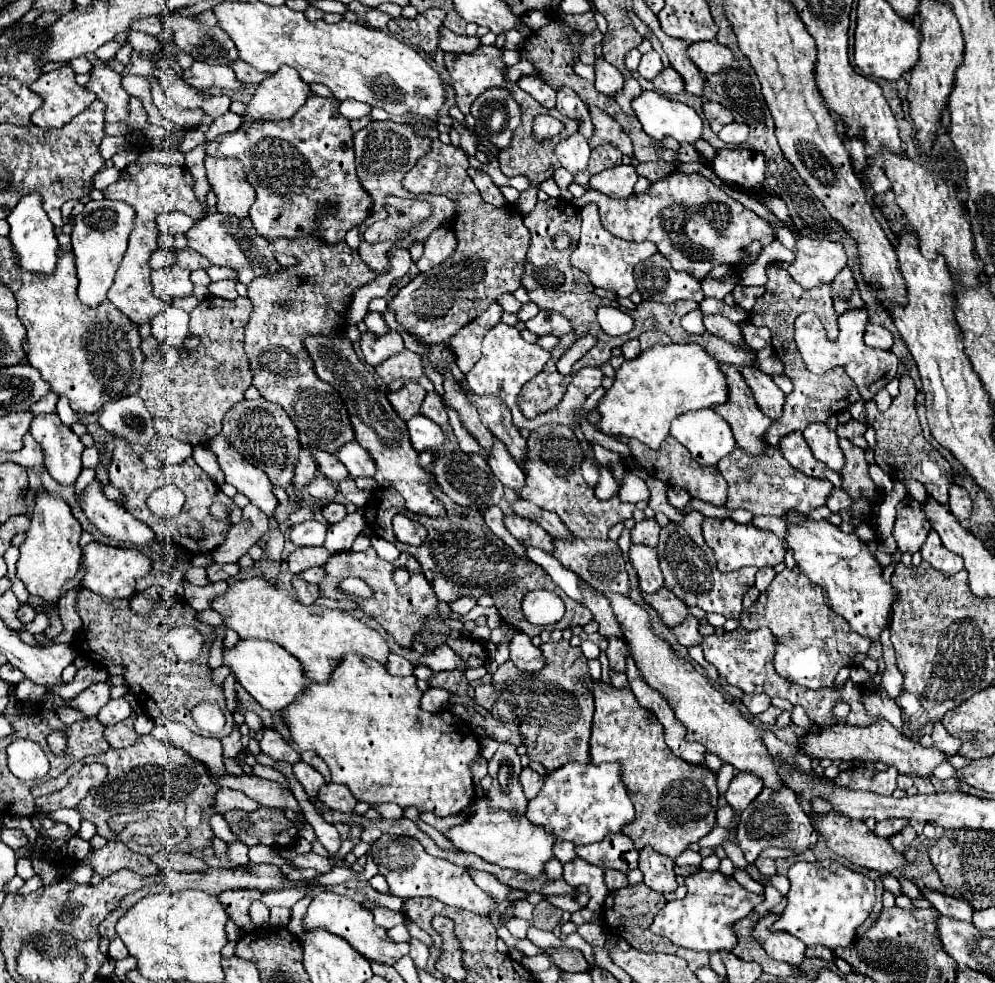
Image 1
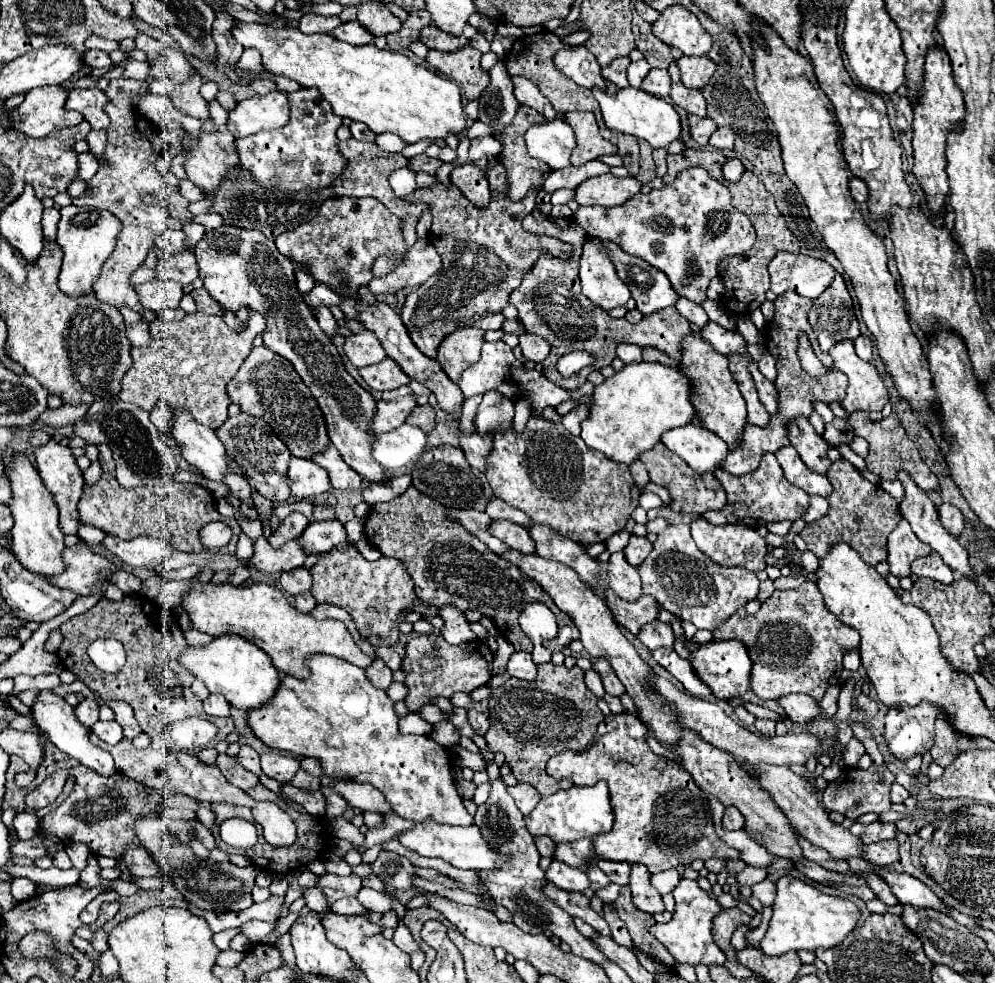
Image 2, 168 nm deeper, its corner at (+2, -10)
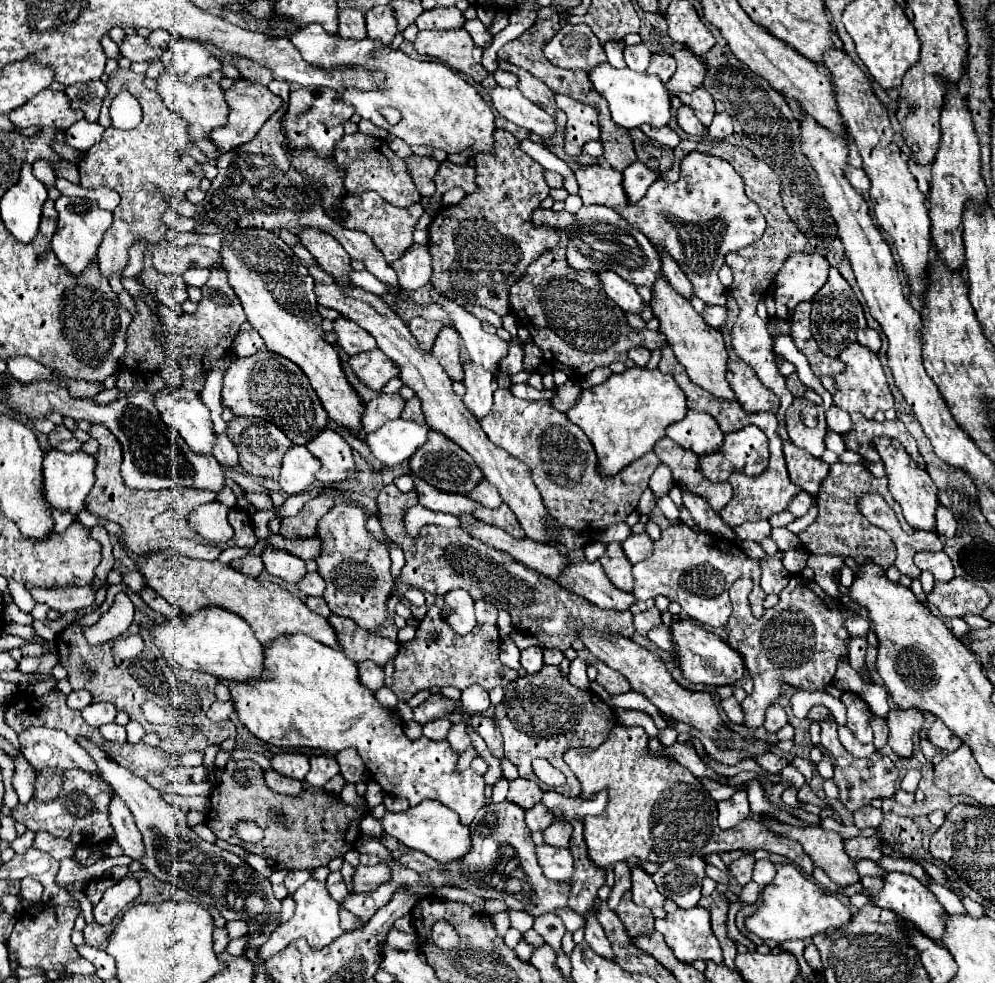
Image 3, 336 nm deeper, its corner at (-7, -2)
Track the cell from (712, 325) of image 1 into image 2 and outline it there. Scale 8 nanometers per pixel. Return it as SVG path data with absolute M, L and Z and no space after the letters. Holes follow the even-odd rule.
M681 296L681 298L677 300L675 308L679 310L679 314L681 314L683 318L687 318L687 320L693 322L693 324L697 324L699 328L703 328L703 326L707 324L707 314L705 314L705 310L703 310L701 306L693 304L691 300L685 300L685 298Z

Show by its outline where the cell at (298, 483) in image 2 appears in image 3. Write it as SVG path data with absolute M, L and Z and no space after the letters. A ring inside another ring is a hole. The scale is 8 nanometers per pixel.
M292 446L284 460L280 472L280 488L286 494L300 494L310 488L316 480L316 472L322 468L318 458L306 450L306 446Z

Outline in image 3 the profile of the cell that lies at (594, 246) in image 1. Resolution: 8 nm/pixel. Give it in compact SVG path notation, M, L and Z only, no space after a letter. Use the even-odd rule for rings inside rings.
M600 270L598 272L602 286L606 290L606 294L624 310L624 312L638 312L642 308L642 300L636 292L636 286L626 282L624 278L620 278L614 270Z

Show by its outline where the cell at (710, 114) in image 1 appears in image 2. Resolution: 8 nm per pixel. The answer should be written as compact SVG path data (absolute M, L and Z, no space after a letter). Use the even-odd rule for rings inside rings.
M687 116L687 124L689 124L689 132L691 132L691 138L705 146L709 136L713 134L713 130L717 128L717 124L711 120L711 118L697 118L697 116Z

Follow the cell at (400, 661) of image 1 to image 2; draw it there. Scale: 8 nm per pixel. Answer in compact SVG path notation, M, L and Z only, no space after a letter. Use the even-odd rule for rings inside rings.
M375 658L365 672L367 672L365 676L369 676L369 682L381 690L385 690L391 684L391 670L379 658Z

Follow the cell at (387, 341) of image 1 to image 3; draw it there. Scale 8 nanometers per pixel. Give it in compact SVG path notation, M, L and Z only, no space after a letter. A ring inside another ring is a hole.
M338 318L334 322L334 332L338 336L338 344L350 356L356 356L356 354L362 354L362 352L370 352L372 348L376 348L376 340L362 326L358 326L354 320Z

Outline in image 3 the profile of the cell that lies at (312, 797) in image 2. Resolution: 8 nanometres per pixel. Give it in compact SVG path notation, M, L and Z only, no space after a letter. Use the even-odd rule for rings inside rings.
M268 770L264 772L264 778L266 778L266 784L278 792L278 794L286 794L286 796L300 796L302 790L304 790L304 784L300 780L292 780L292 778L286 778L274 770Z

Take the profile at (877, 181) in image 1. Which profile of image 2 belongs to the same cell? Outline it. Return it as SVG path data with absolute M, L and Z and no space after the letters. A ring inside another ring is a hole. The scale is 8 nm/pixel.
M855 176L849 178L849 192L853 196L853 200L857 204L865 204L867 202L867 196L869 196L869 190L867 190L867 184Z

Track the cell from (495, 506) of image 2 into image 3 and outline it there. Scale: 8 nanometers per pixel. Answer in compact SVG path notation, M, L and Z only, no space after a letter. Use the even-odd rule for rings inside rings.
M482 480L482 482L478 484L478 488L474 488L474 492L468 492L466 496L470 496L472 500L480 502L480 504L486 506L486 508L498 508L498 506L504 502L502 496L498 494L498 490L496 490L488 480Z

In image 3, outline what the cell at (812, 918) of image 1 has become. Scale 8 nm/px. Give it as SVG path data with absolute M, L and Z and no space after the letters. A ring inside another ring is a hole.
M778 864L776 878L764 888L764 902L758 912L746 918L746 928L762 940L804 940L830 928L840 928L852 920L852 910L836 896L820 890L792 864Z

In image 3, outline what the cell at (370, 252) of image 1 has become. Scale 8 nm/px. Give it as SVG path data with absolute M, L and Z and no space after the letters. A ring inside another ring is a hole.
M344 134L342 140L336 144L336 164L340 168L340 172L344 174L344 188L348 194L362 194L368 190L378 192L384 200L388 200L390 204L396 206L412 206L416 202L420 202L420 192L416 190L412 176L408 172L406 162L396 156L388 142L382 138L372 138L366 134Z

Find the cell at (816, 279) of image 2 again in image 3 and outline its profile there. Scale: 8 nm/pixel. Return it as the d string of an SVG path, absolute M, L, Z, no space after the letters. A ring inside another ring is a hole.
M790 254L776 274L774 302L778 316L788 320L794 314L798 302L812 300L814 294L826 284L828 272L830 262L820 254Z

